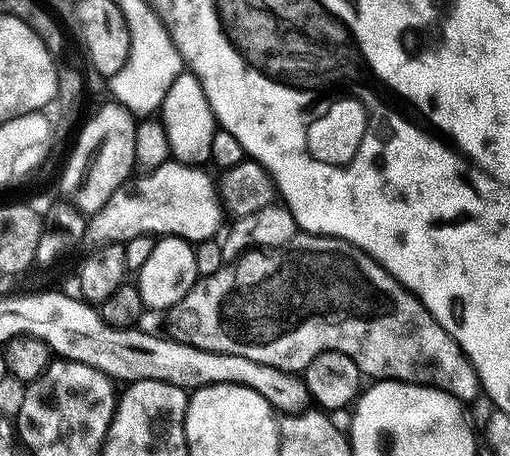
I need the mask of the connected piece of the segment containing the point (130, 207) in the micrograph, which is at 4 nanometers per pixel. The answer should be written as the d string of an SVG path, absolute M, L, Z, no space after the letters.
M169 161L163 163L158 169L149 171L147 173L141 174L139 176L141 179L136 183L135 181L128 181L124 184L123 188L120 188L113 196L110 197L108 201L100 209L90 215L88 219L88 229L86 232L87 242L92 242L96 244L92 245L107 245L110 243L129 243L134 237L142 237L143 235L151 235L154 237L163 237L165 235L176 235L180 239L187 239L189 243L195 245L200 243L204 239L211 239L217 233L216 230L220 227L220 215L222 216L222 208L220 206L220 197L218 194L217 184L214 182L214 179L211 179L210 176L204 172L204 169L200 167L189 167L186 163L178 163L175 161Z

